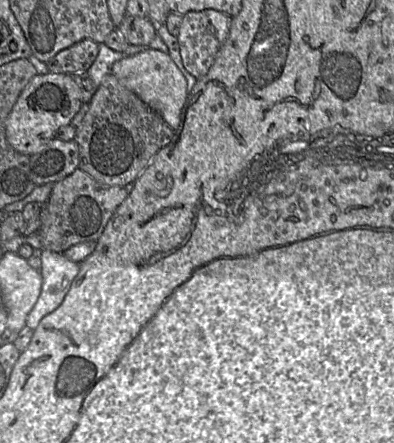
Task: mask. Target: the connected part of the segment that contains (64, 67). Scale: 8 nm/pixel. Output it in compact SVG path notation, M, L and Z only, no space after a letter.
M85 39L57 53L47 62L52 73L74 74L91 67L99 52L99 44Z

